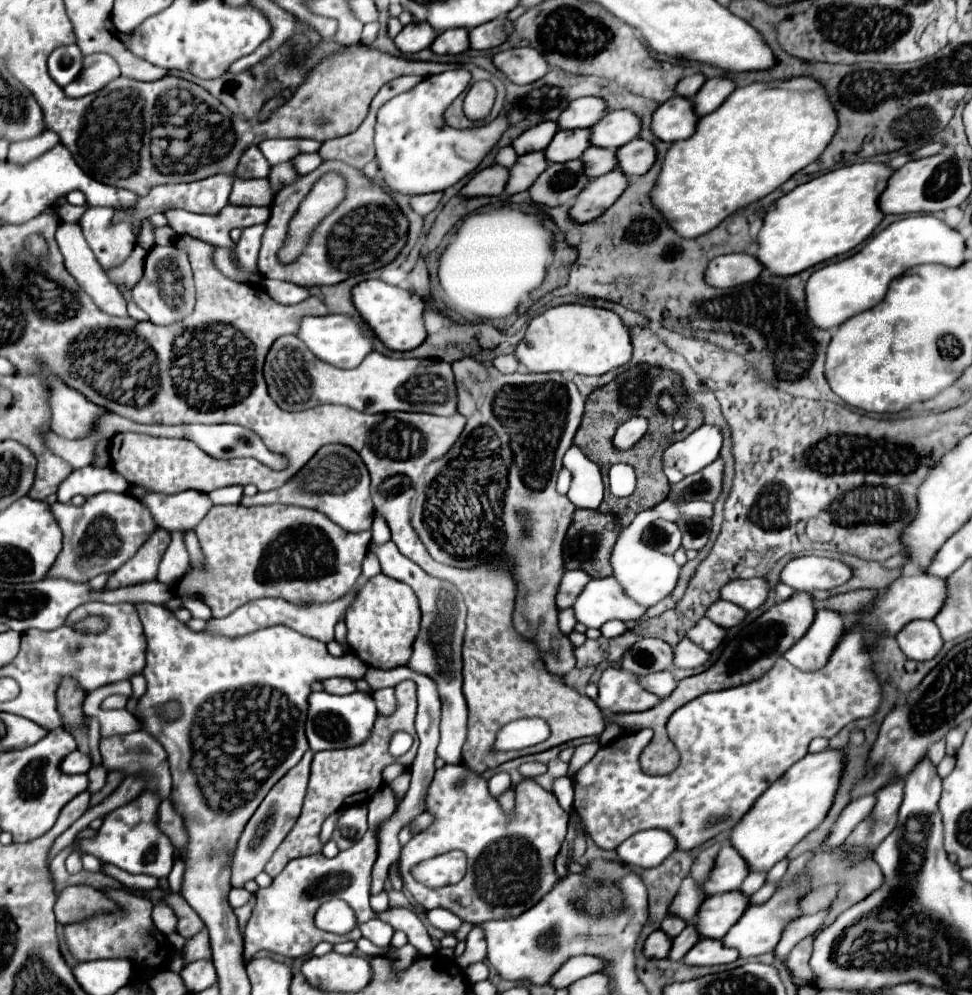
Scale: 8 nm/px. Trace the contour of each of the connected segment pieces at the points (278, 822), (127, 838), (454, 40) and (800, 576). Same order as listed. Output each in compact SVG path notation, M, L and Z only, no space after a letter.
M308 751L302 757L302 761L290 773L286 773L286 777L282 777L282 781L278 781L278 785L274 785L270 789L266 799L260 803L256 813L246 823L246 827L244 827L240 839L238 839L234 859L232 859L232 875L230 875L232 887L244 887L246 881L250 881L258 873L262 873L264 865L270 861L270 857L274 855L278 845L292 831L292 827L294 827L294 823L296 823L296 819L300 817L300 811L302 811L302 801L304 801L306 787L308 787L312 757L314 757L314 751Z
M144 791L134 801L110 811L104 815L102 827L90 839L80 839L78 851L98 857L104 863L112 863L128 873L144 873L152 877L168 877L174 865L174 845L170 839L158 829L158 807L162 799L152 793Z
M448 29L438 35L434 45L430 47L436 55L446 55L446 53L462 53L470 47L468 39L468 29Z
M796 557L782 571L782 583L796 591L826 591L844 585L852 577L850 565L828 557Z

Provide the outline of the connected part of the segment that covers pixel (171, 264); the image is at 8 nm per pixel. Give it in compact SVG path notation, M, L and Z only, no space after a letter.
M154 245L150 249L150 253L146 255L142 279L132 289L132 299L144 313L148 313L150 321L156 325L168 325L168 323L180 321L188 313L192 313L194 281L192 281L188 255L180 249L176 249L174 245L168 245L168 247Z

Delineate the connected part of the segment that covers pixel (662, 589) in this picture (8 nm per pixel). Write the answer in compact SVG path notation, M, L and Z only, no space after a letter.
M668 496L662 503L642 511L636 515L636 519L632 521L630 527L626 527L618 541L616 541L616 547L614 547L614 553L612 553L612 569L614 569L614 577L618 577L618 583L626 589L626 593L630 597L634 597L634 601L638 601L640 605L646 605L646 607L652 607L656 605L658 601L662 601L664 597L668 597L678 579L680 579L680 571L682 567L674 561L674 555L666 555L666 553L658 553L658 549L646 545L643 539L643 533L646 528L650 527L657 519L664 519L668 521L676 521L678 517L683 515L690 516L692 518L708 519L713 515L713 504L704 501L703 499L691 499L689 501L673 502Z

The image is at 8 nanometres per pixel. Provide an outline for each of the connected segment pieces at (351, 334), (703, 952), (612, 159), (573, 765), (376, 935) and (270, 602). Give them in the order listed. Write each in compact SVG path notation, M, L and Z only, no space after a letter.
M350 315L304 317L298 337L306 343L306 347L312 349L312 353L318 359L328 361L332 365L338 365L342 369L350 369L350 367L360 365L362 359L374 351L374 333L372 333L372 329L360 317L350 317Z
M700 939L688 953L686 963L690 965L724 965L734 963L738 959L738 951L732 947L726 947L718 939Z
M590 145L586 149L586 153L582 155L582 161L586 161L586 173L590 173L590 177L606 175L618 167L616 149L604 149L596 145Z
M586 743L586 745L580 745L580 747L576 747L576 753L574 753L574 757L572 757L572 761L570 761L570 765L568 765L568 775L572 777L572 773L576 771L576 769L580 769L580 767L584 767L594 755L596 755L596 751L600 749L600 745L598 743Z
M372 919L368 923L362 923L360 925L360 931L362 931L362 937L370 939L378 947L390 947L390 939L394 935L392 925L384 923L380 919Z
M348 593L342 599L334 601L332 605L290 605L288 601L280 601L280 599L256 599L252 603L242 605L240 609L236 609L234 613L230 613L228 617L222 619L212 619L208 621L208 629L210 633L222 633L226 637L242 637L244 633L252 633L258 631L262 627L272 627L272 625L286 625L302 635L320 639L324 643L334 639L334 627L340 619L346 617L348 607L353 603L355 593Z

